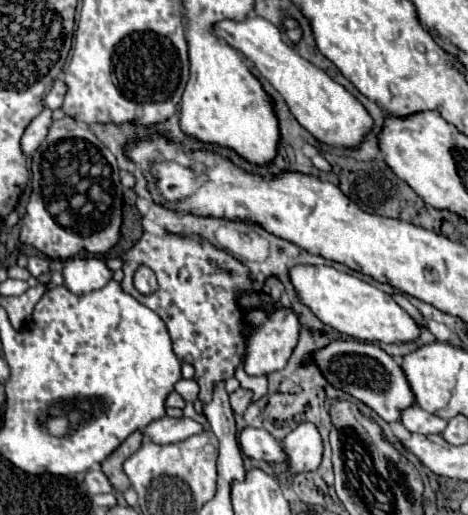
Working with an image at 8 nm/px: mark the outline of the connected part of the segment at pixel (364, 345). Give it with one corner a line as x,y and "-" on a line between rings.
333,340
327,346
315,350
311,358
329,384
369,406
385,422
399,422
401,410
405,410
405,406
415,404
413,394
409,394
405,374
401,374
399,362
375,344
361,340

